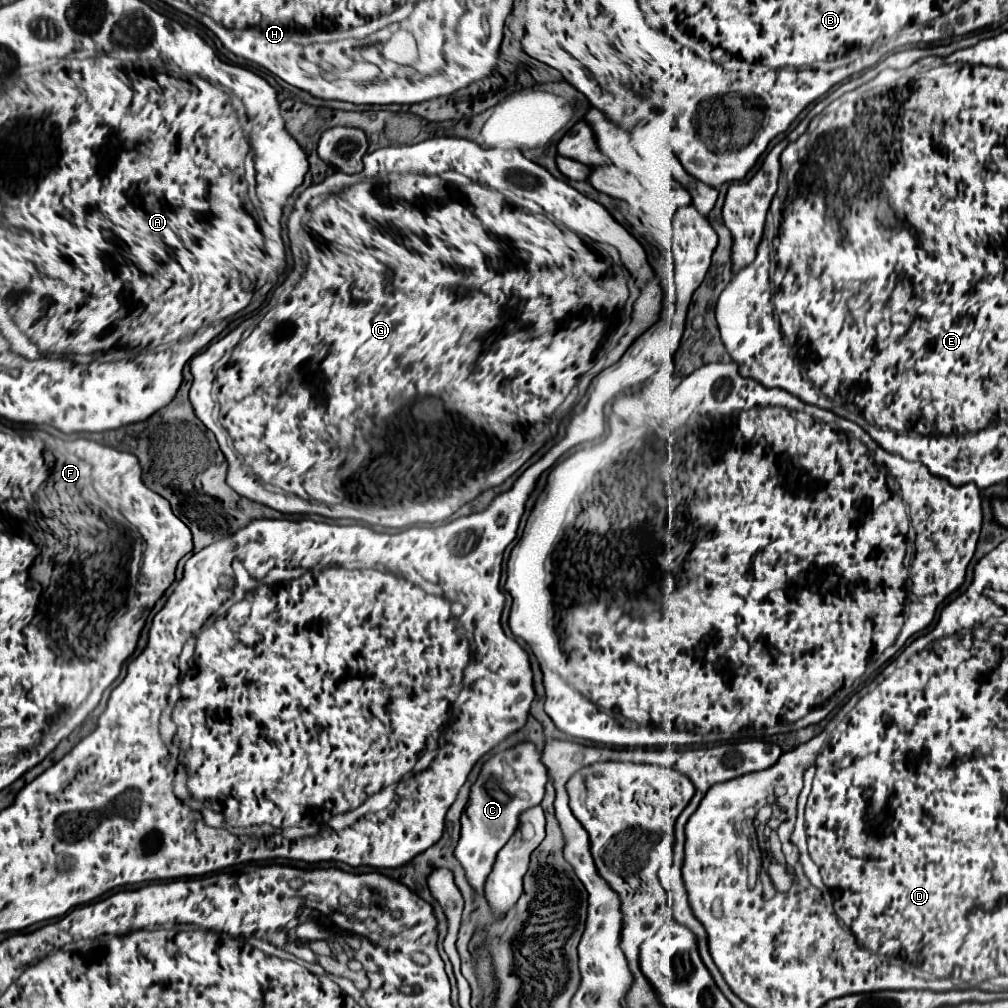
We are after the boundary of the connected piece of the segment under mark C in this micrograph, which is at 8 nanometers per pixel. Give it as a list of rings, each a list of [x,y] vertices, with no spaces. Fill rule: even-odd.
[[[529,742],[499,752],[483,764],[481,774],[471,788],[467,808],[461,816],[461,838],[455,848],[455,858],[461,862],[467,882],[471,884],[475,894],[483,894],[485,880],[493,870],[499,850],[509,842],[509,838],[515,834],[519,826],[519,816],[525,810],[541,804],[545,796],[545,784],[547,784],[547,768],[541,762],[541,750]],[[507,764],[517,774],[513,782],[503,780],[503,768]]]

